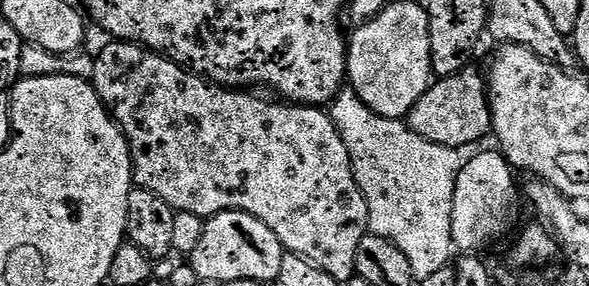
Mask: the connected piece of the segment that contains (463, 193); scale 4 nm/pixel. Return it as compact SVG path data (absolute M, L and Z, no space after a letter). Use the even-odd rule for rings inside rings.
M500 151L477 152L473 157L466 159L459 170L459 178L455 182L455 194L451 206L451 234L453 235L453 246L461 254L481 254L488 244L496 242L500 236L509 232L513 219L517 216L517 196L519 200L519 180L515 175L515 169Z

